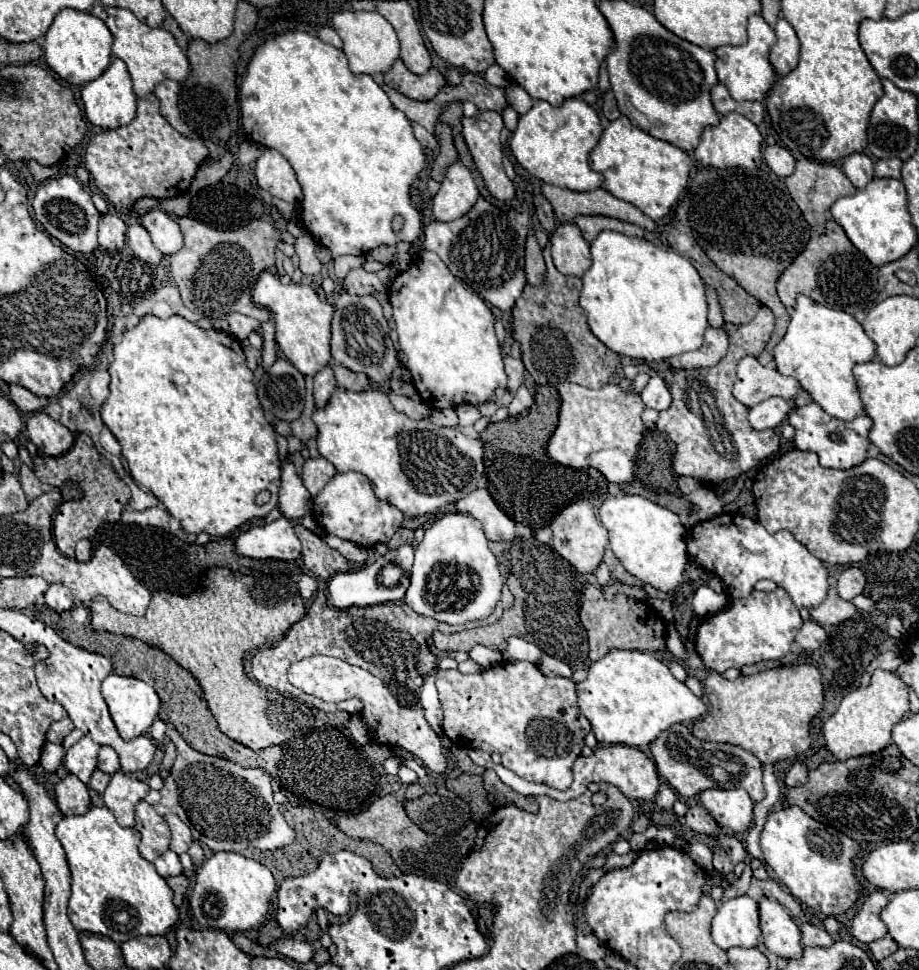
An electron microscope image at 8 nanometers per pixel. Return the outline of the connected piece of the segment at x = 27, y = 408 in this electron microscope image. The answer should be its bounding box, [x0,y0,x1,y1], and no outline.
[9,385,43,413]

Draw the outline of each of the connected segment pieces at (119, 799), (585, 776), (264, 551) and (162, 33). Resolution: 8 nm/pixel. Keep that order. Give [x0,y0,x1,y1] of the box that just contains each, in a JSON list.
[[103,771,149,827],[469,745,659,801],[235,519,301,561],[91,1,189,97]]

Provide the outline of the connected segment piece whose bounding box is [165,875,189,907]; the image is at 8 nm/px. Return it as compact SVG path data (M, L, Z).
M177 875L177 877L167 877L165 881L167 881L167 885L173 889L173 893L175 893L173 903L175 903L177 907L181 907L181 905L185 903L185 893L187 893L187 889L189 889L189 879L187 879L185 875Z

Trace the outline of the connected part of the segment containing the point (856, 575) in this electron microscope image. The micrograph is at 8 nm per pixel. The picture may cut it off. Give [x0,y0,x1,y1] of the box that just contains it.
[837,567,865,601]

